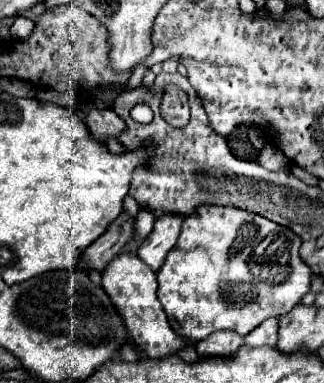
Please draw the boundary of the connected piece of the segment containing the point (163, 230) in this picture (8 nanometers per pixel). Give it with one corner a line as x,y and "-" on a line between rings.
164,214
156,218
154,230
148,238
144,238
142,246
138,248
138,256
152,268
158,270
166,258
166,254
176,244
180,230
182,230
184,216
180,214

